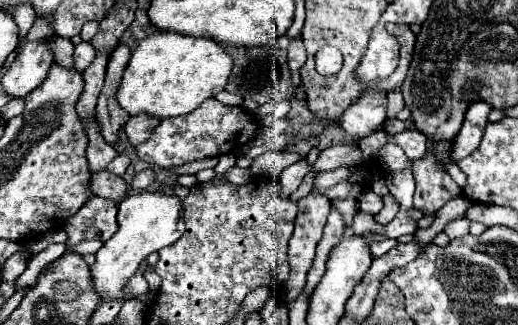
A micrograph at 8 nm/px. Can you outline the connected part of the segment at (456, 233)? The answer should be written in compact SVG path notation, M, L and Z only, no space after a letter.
M457 219L447 224L444 228L444 232L453 240L469 233L469 225L470 221L468 219Z

